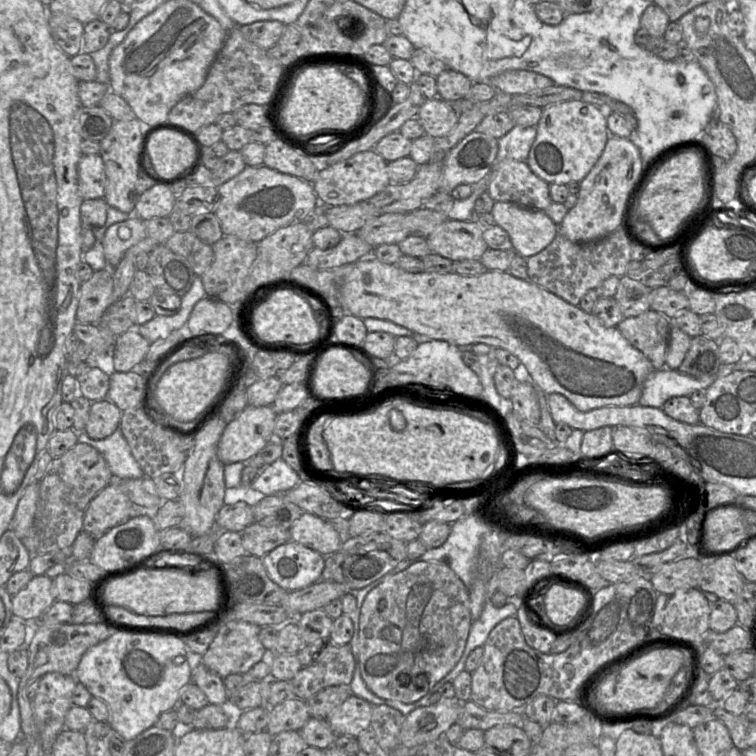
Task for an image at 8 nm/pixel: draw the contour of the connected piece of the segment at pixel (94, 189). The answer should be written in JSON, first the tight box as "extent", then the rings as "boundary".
{"extent":[78,154,106,200],"boundary":[[[100,154],[83,155],[78,164],[78,185],[84,200],[104,198],[106,171]]]}

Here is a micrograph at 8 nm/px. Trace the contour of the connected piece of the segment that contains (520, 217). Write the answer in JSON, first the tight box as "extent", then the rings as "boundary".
{"extent":[491,201,559,259],"boundary":[[[495,201],[491,214],[495,223],[508,233],[513,250],[526,259],[546,248],[559,234],[559,225],[545,210]]]}

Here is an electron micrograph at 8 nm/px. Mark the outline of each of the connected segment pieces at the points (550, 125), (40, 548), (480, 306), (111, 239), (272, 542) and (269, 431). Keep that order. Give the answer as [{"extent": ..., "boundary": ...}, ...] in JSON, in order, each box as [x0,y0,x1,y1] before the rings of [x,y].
[{"extent":[527,100,611,184],"boundary":[[[567,100],[543,108],[527,159],[531,170],[549,184],[581,182],[600,158],[611,136],[606,117],[604,108],[583,100]]]},{"extent":[23,442,114,555],"boundary":[[[78,442],[60,457],[52,459],[39,481],[40,493],[34,522],[23,544],[33,555],[70,550],[83,530],[85,511],[90,501],[114,480],[104,457],[93,447]]]},{"extent":[328,256,654,411],"boundary":[[[371,256],[328,270],[334,270],[338,276],[339,305],[345,313],[361,319],[389,320],[420,336],[445,340],[457,346],[484,343],[492,348],[506,349],[519,359],[522,372],[533,384],[546,394],[562,394],[580,411],[638,404],[643,384],[654,370],[651,361],[633,347],[617,327],[605,326],[578,305],[572,305],[529,279],[519,279],[508,271],[486,270],[479,275],[410,273],[397,264],[386,264]]]},{"extent":[103,217,147,269],"boundary":[[[139,217],[111,225],[103,239],[103,250],[109,269],[114,269],[126,251],[147,237],[146,222]]]},{"extent":[240,522,290,558],"boundary":[[[254,522],[240,533],[240,537],[246,554],[262,558],[276,547],[288,542],[290,531]]]},{"extent":[217,406,276,464],"boundary":[[[250,406],[225,428],[217,455],[224,464],[250,460],[274,439],[276,412],[271,406]]]}]

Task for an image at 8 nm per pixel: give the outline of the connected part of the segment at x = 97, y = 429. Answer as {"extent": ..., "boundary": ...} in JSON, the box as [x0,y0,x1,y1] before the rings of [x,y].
{"extent":[84,401,122,440],"boundary":[[[107,401],[92,402],[84,432],[93,440],[109,437],[120,426],[122,411]]]}

